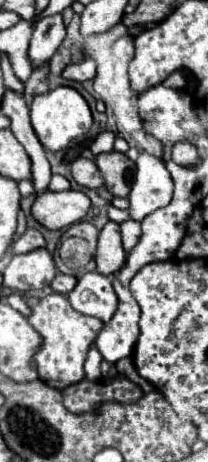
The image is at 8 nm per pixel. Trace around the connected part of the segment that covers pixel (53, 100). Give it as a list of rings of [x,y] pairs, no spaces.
[[[57,86],[55,90],[37,96],[31,104],[33,130],[35,130],[37,138],[41,140],[41,144],[51,152],[57,152],[57,150],[65,148],[73,138],[85,134],[91,128],[91,122],[93,122],[93,118],[91,118],[89,104],[71,86]]]

